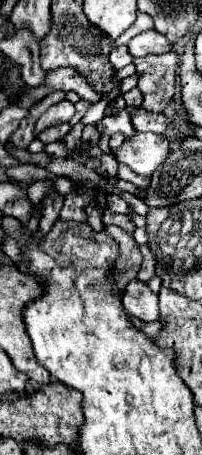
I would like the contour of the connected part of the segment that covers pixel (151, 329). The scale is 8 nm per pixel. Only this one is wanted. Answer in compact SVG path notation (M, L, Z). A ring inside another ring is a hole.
M131 317L131 323L133 323L137 329L145 331L145 333L147 333L151 339L157 339L157 337L159 337L159 333L161 333L161 329L163 329L163 323L161 323L161 321L143 323L143 321L137 321L137 319L133 319L133 317Z

